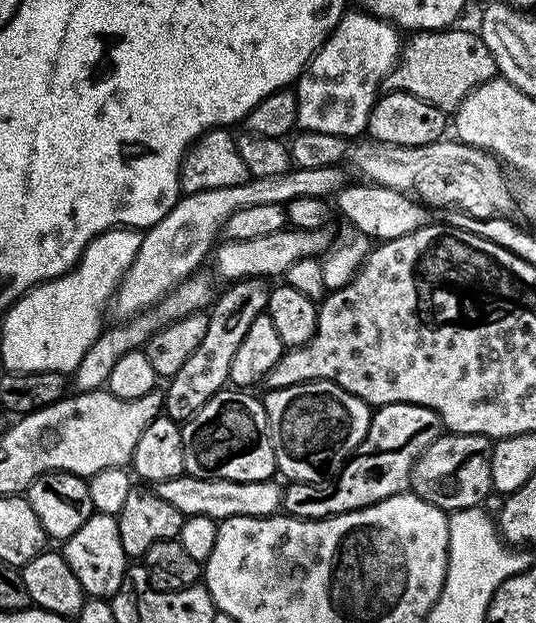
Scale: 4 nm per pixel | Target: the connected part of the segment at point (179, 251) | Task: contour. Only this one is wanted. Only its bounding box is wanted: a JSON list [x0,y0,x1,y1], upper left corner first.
[112,165,347,317]

